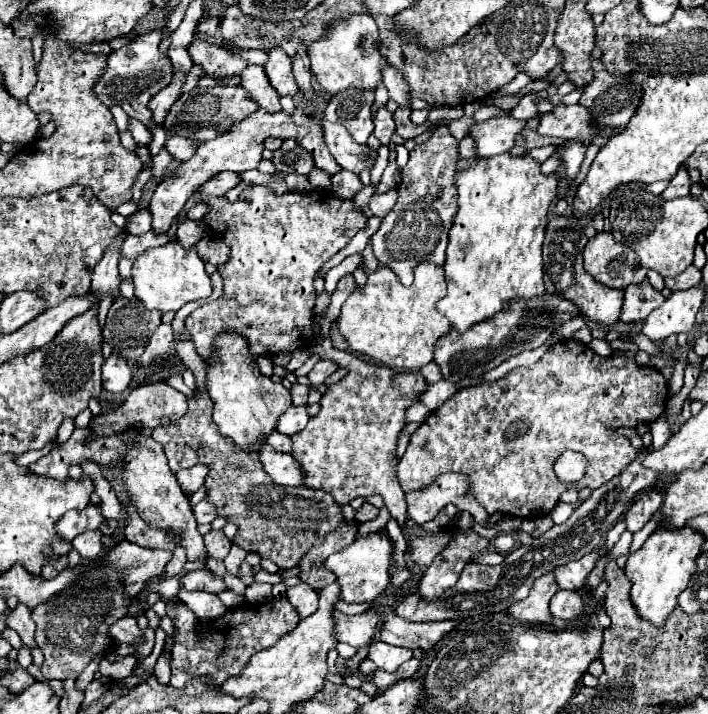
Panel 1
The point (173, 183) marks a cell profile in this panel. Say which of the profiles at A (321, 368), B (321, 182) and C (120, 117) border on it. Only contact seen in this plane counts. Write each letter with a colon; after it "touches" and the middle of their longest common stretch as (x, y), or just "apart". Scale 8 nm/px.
A: apart
B: touches (323, 171)
C: apart

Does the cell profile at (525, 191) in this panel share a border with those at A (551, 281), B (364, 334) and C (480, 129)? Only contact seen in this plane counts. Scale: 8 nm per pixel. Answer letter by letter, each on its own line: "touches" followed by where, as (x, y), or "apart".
A: touches (541, 255)
B: touches (441, 299)
C: touches (493, 155)

